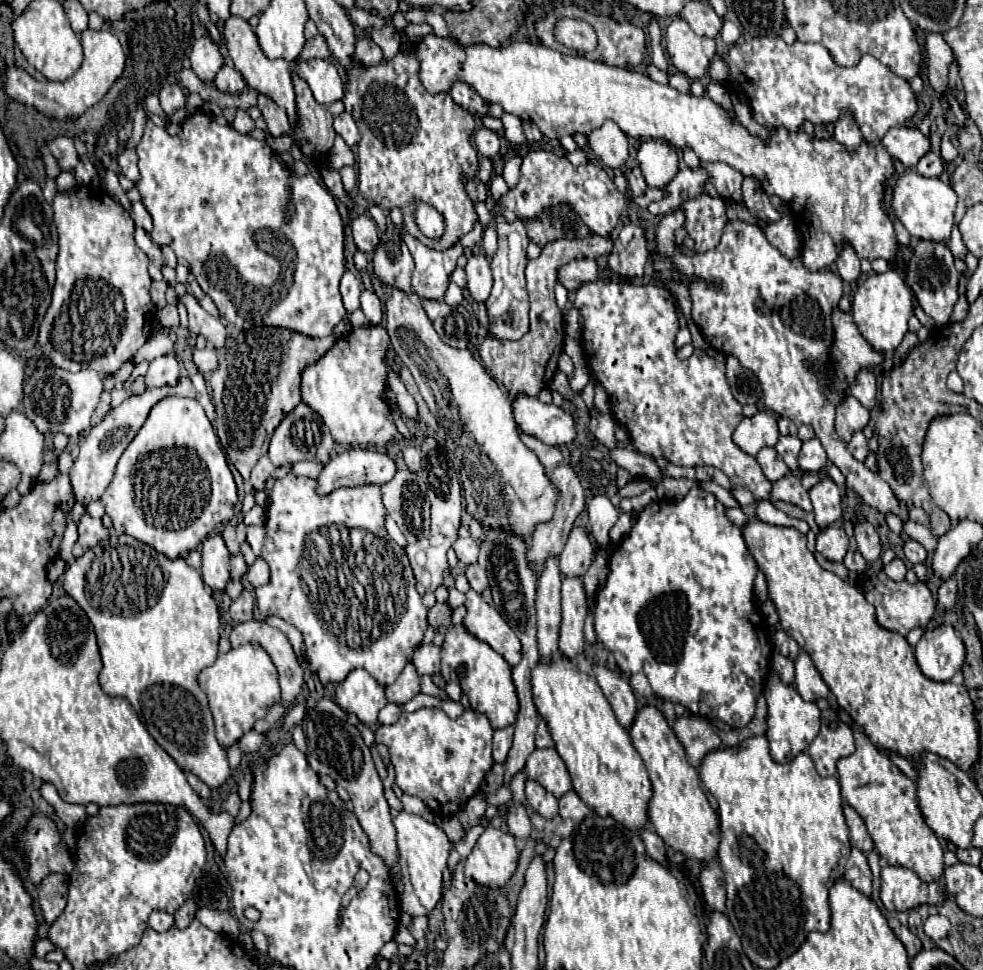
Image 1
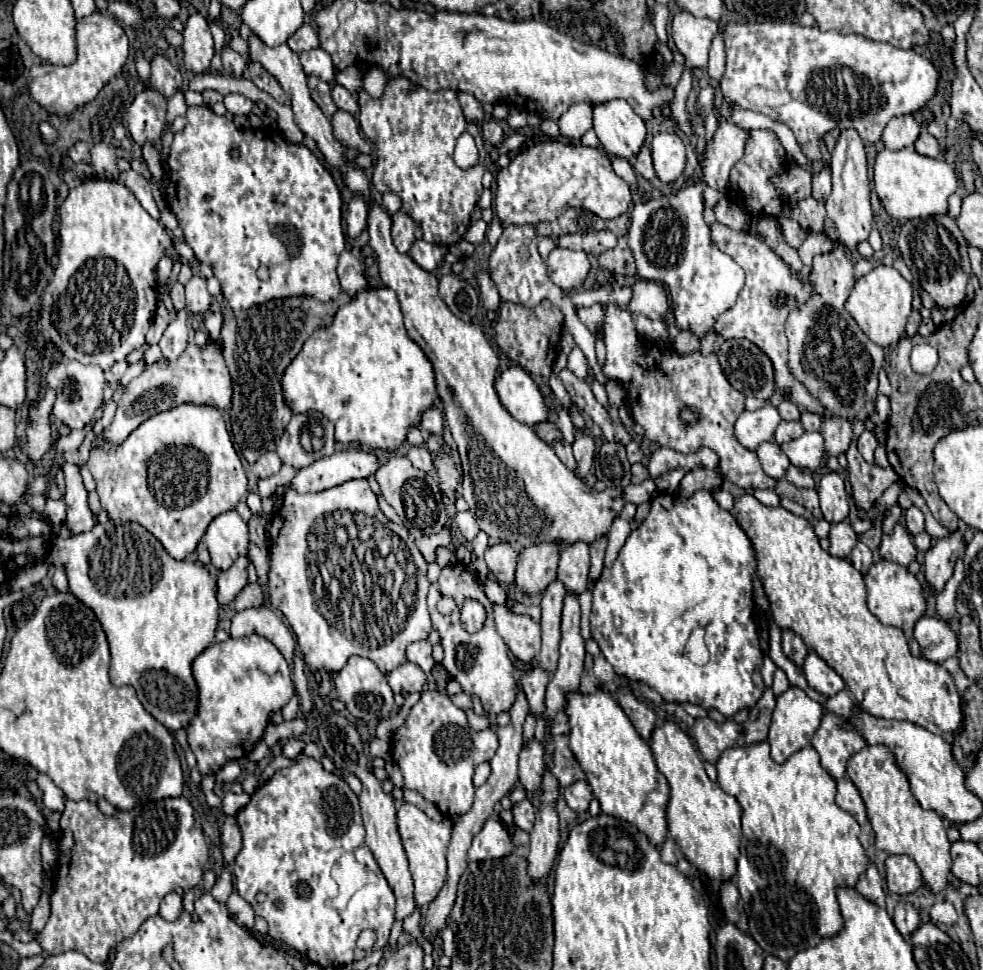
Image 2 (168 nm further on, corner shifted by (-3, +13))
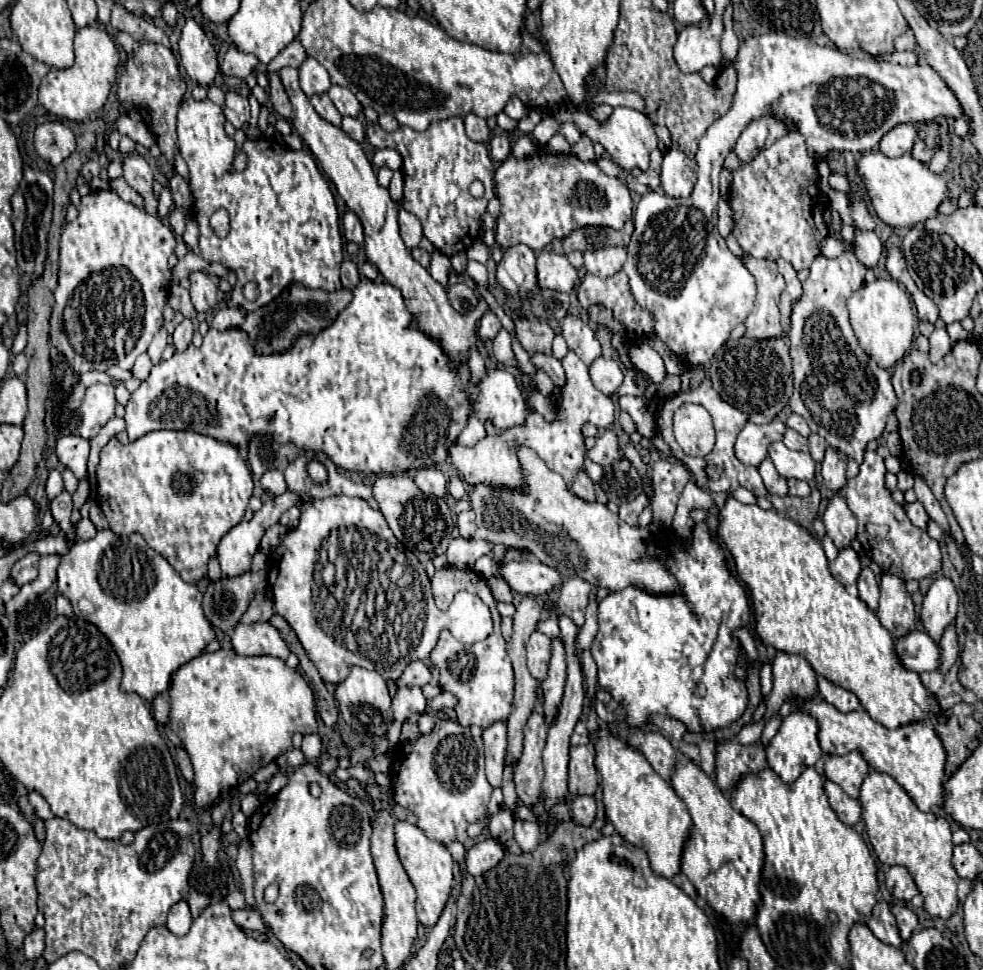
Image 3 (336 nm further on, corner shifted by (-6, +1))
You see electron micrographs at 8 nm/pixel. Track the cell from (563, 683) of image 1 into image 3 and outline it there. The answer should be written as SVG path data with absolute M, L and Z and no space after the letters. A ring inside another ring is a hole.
M599 729L595 737L595 767L601 777L605 813L615 831L649 855L655 875L673 879L673 875L681 871L683 847L693 827L685 803L677 797L673 787L651 769L643 753L627 747L627 743L607 729Z

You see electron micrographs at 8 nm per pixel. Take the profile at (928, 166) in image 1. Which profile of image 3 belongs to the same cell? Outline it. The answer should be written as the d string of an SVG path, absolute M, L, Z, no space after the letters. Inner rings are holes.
M921 139L915 141L911 153L913 153L913 157L915 157L917 161L921 161L921 163L929 163L929 159L931 159L931 155L933 155L933 151L931 151Z

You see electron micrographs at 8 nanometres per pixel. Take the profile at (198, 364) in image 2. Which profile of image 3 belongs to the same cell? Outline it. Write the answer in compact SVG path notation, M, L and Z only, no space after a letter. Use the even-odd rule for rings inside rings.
M361 277L353 295L351 305L339 313L331 327L317 333L317 337L297 337L291 349L277 355L255 353L243 329L217 331L211 327L201 347L189 345L183 353L175 353L169 361L161 361L151 369L149 377L141 381L141 387L131 393L129 405L125 407L129 441L149 431L177 429L195 431L247 451L251 437L267 435L281 445L293 443L305 451L321 451L345 471L383 475L443 465L469 417L477 417L497 431L525 421L527 403L513 373L503 367L487 369L487 375L479 381L477 399L473 403L469 401L469 363L461 361L459 367L451 367L447 353L435 337L423 333L419 327L409 329L415 315L407 309L397 287Z

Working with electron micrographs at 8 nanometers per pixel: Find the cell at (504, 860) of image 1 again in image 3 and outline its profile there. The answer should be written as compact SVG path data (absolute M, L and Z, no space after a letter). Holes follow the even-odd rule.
M483 839L483 841L477 841L469 851L467 851L467 871L477 877L489 869L493 869L505 855L505 849L499 841L495 839Z

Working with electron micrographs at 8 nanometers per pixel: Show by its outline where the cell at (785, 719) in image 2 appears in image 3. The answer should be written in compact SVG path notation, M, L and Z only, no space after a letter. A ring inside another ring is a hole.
M793 711L789 717L783 719L777 735L769 741L767 745L767 763L769 767L785 781L791 783L799 777L799 773L803 773L803 769L813 767L817 763L817 759L823 755L819 741L817 741L817 721L807 715L807 713L799 713Z

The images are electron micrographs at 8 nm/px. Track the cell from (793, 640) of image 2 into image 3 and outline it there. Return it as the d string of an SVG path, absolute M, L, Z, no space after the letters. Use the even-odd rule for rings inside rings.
M777 653L773 659L773 689L767 697L765 719L777 715L779 707L787 697L811 697L817 691L817 675L811 665L799 657L789 653Z

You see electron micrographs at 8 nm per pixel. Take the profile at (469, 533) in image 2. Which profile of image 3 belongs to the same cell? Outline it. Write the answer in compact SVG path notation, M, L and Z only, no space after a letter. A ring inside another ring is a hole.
M473 509L463 511L463 513L457 515L457 527L459 527L461 537L465 537L465 539L471 539L475 535L477 525L475 525L475 513L473 513Z

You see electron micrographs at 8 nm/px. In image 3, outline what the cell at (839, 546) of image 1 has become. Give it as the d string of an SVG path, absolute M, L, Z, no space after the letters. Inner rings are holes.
M847 547L847 549L841 549L837 559L829 563L829 569L839 583L843 583L845 587L853 587L861 573L861 563L857 553L851 547Z

